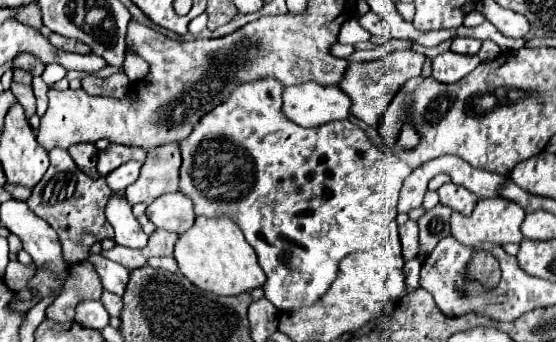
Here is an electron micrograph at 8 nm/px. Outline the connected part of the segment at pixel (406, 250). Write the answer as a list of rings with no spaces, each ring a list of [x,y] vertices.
[[[408,221],[398,227],[400,233],[400,243],[402,243],[402,257],[404,261],[410,261],[418,255],[418,225],[416,221]]]

